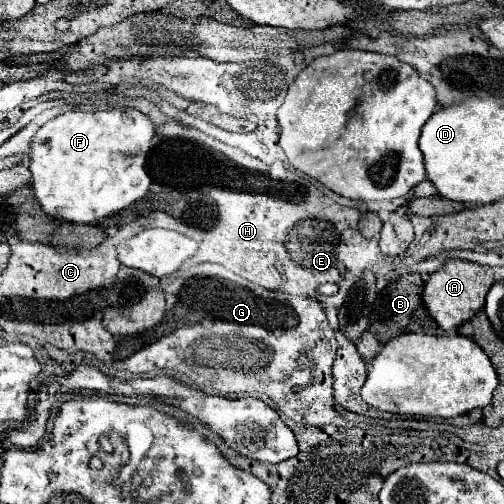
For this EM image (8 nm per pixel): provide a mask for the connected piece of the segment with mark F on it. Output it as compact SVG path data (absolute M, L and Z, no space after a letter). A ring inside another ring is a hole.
M108 108L96 112L70 110L50 120L36 132L30 150L32 186L42 210L74 224L94 224L96 220L116 214L118 210L144 198L152 184L152 178L146 172L146 158L154 136L156 126L136 108Z

